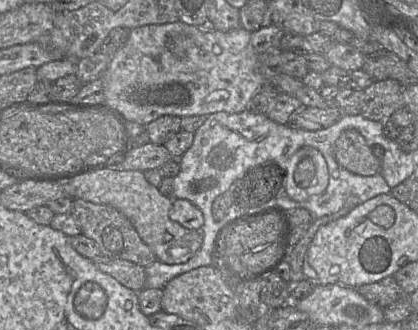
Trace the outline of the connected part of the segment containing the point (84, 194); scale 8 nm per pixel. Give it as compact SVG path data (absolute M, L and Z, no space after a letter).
M108 167L64 180L63 184L67 197L108 205L124 214L131 221L140 238L153 251L158 261L165 264L185 263L201 248L202 229L188 229L171 220L169 212L173 201L149 183L142 171L117 170Z

